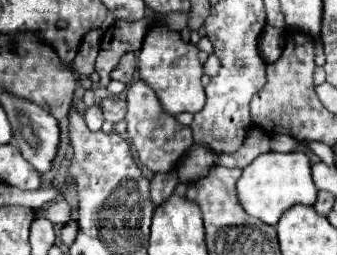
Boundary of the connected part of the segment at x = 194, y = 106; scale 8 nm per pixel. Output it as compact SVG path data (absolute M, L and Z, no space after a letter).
M165 25L149 27L139 51L139 73L141 79L157 93L163 109L169 115L177 115L183 111L197 113L203 109L205 91L201 85L203 65L199 61L199 49L191 43L185 43L177 31L171 31Z

